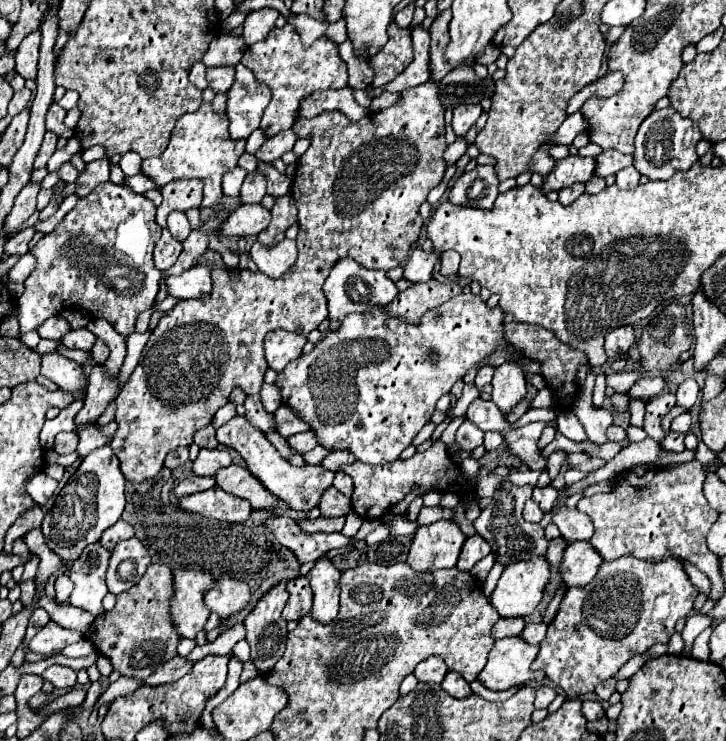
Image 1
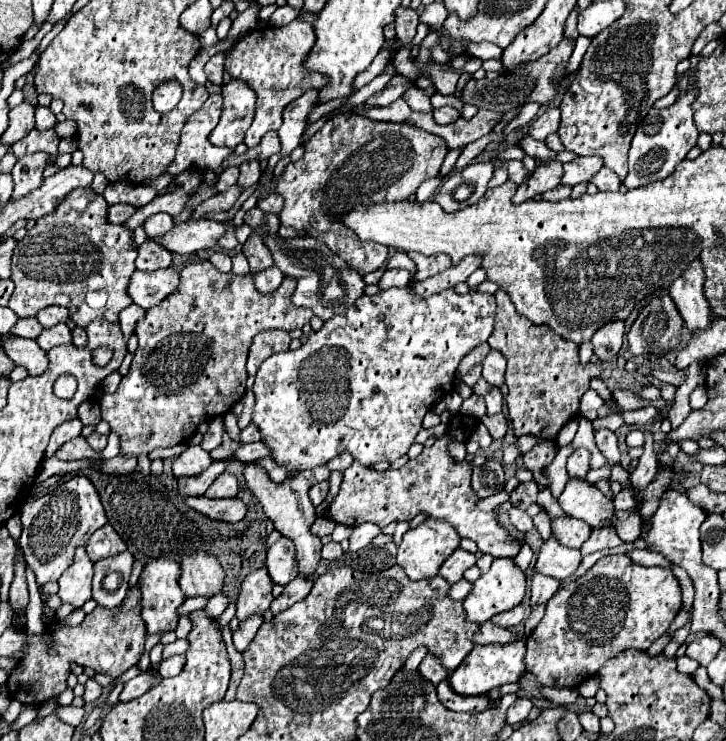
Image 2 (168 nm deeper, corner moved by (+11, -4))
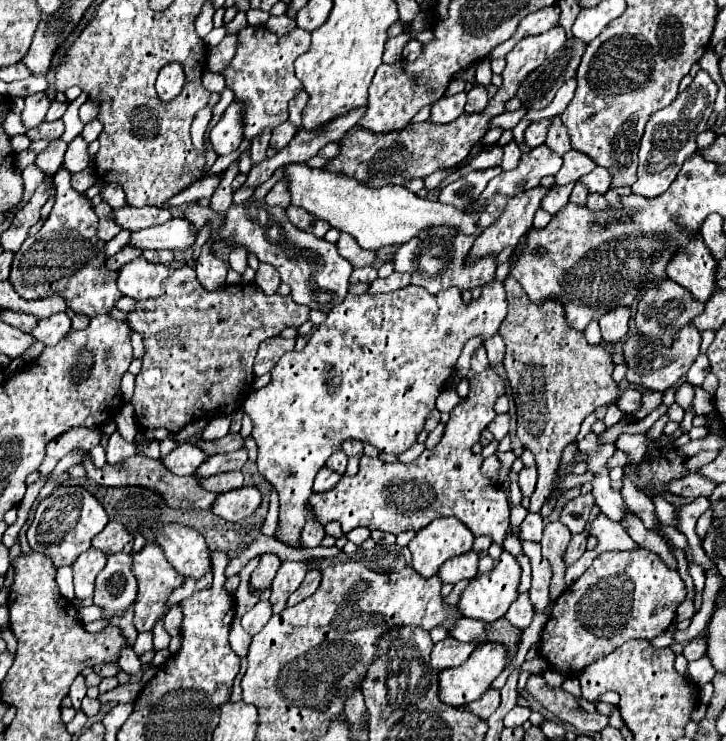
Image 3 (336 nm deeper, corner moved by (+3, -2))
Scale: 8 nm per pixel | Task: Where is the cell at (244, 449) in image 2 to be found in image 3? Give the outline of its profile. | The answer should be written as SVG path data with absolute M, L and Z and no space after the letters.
M247 449L241 451L233 451L233 453L221 453L221 455L213 455L211 459L207 459L197 471L195 475L199 479L207 479L219 473L227 473L227 471L237 471L245 465L247 461Z

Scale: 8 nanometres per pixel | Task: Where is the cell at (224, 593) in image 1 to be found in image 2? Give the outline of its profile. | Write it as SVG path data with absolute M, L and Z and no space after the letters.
M187 549L181 553L179 585L187 597L213 597L223 589L223 569L211 553L203 549Z

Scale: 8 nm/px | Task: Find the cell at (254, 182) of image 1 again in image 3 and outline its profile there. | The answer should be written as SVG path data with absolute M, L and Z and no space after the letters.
M255 139L255 141L251 143L251 149L249 149L249 153L251 153L251 163L253 163L253 165L259 165L259 163L265 159L267 149L269 149L269 141L265 141L265 139Z

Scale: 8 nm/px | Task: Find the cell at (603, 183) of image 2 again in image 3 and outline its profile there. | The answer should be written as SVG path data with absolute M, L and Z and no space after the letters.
M595 167L591 171L591 175L585 175L581 181L587 185L587 189L591 193L595 193L595 191L605 193L605 191L609 191L609 187L613 183L613 175L605 167Z

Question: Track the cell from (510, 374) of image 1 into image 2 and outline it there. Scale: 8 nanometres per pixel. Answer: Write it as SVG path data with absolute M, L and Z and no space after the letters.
M491 349L483 359L483 377L495 387L505 381L505 357L497 349Z

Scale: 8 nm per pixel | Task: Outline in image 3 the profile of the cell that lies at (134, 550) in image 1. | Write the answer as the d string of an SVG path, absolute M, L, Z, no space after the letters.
M129 553L107 557L105 569L97 575L93 603L103 607L105 617L121 615L137 597L137 579L131 573L133 559Z

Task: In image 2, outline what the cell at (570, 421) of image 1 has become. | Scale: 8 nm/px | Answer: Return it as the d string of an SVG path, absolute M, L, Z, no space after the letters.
M587 449L573 451L573 455L571 455L569 461L567 461L567 473L569 473L569 479L581 479L581 481L587 481L587 471L591 469L591 467L589 467L589 457L591 457L591 453L589 453Z

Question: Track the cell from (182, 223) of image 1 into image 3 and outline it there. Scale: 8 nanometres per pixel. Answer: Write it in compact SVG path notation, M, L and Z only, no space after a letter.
M121 207L115 209L115 219L123 229L141 231L153 225L163 225L173 217L171 211L163 207Z

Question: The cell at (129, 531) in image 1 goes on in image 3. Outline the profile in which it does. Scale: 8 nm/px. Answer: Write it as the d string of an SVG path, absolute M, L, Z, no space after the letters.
M109 521L107 527L93 537L91 545L95 549L103 551L105 555L115 555L119 551L131 553L133 551L133 537L127 533L127 529L121 523Z

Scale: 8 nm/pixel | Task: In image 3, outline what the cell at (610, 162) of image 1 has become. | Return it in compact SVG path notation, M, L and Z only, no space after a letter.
M571 149L569 153L563 155L563 167L561 171L555 175L555 183L557 185L567 185L567 183L575 183L579 181L583 175L591 173L595 169L595 161L591 157L587 157L581 151Z

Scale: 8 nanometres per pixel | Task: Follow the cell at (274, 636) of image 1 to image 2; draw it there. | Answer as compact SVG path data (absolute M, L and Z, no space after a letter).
M265 567L249 573L241 583L241 591L237 599L237 619L243 621L253 613L263 615L263 611L269 609L273 601L271 587L273 587L273 581Z

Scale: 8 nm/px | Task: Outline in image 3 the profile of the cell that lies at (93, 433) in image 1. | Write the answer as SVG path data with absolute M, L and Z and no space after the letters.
M115 431L113 435L109 435L109 441L107 441L107 459L109 461L119 461L123 457L129 457L129 455L135 455L135 445L131 443L125 443L123 437Z

